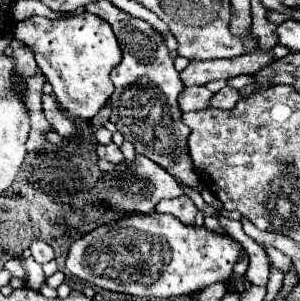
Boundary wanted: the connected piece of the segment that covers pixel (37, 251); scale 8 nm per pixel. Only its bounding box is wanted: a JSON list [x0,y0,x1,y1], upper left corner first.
[30,242,54,264]

